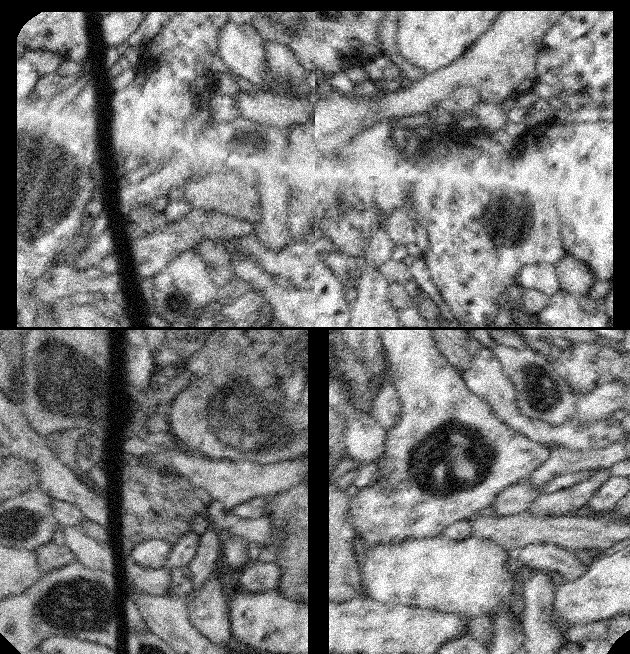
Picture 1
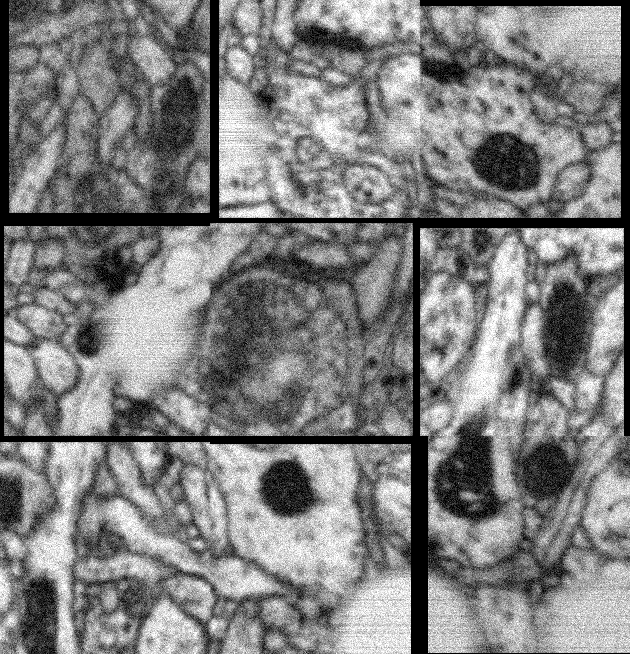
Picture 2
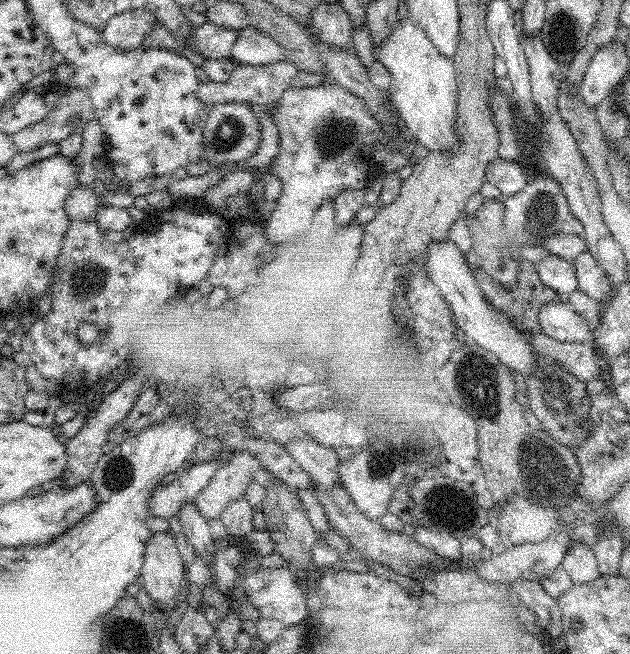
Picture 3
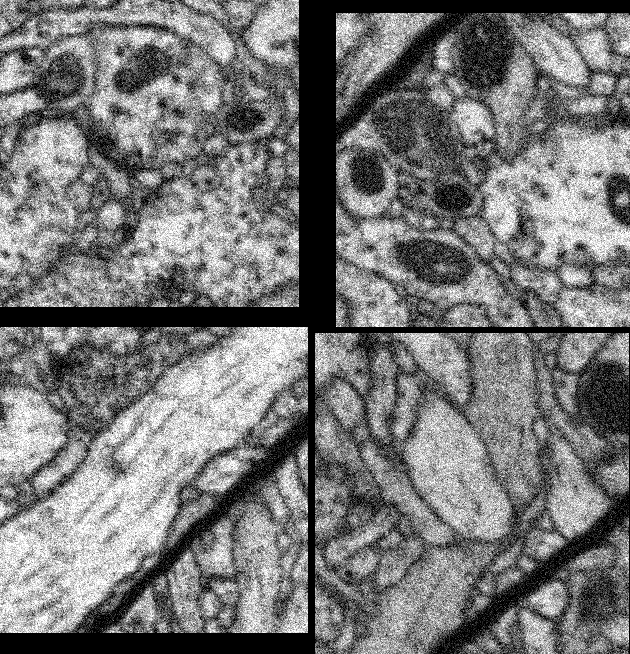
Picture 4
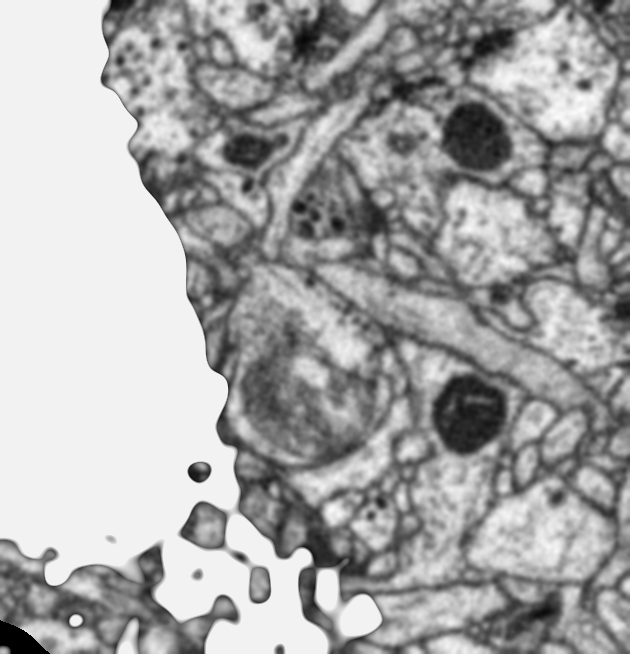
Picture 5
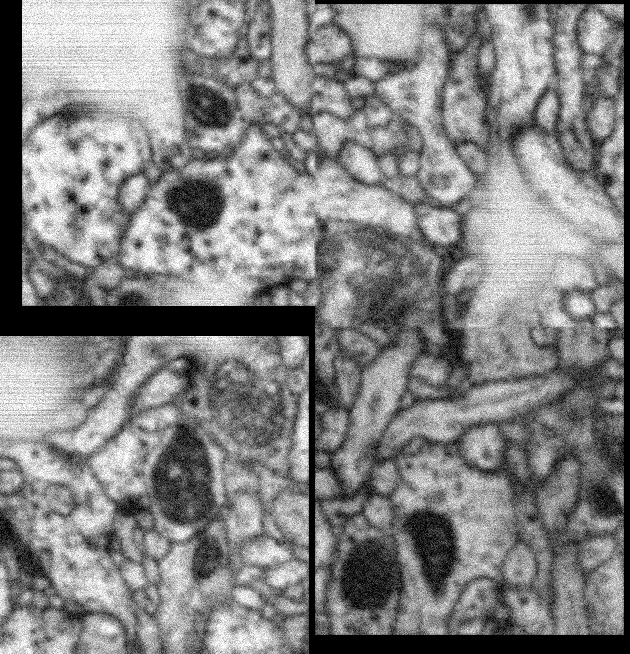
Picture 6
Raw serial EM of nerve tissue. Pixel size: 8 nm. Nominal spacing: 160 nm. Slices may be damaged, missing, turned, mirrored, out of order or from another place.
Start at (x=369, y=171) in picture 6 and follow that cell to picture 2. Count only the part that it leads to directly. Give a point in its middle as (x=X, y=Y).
(x=216, y=546)

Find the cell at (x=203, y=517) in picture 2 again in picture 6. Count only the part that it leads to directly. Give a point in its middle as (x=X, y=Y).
(x=316, y=95)

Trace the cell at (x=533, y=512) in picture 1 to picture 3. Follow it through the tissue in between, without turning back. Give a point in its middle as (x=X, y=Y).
(x=216, y=41)

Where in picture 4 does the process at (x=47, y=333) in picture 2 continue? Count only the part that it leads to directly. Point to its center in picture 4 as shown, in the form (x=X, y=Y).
(x=549, y=598)

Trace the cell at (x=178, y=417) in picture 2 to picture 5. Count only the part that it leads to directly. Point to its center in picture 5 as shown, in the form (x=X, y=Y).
(x=337, y=512)

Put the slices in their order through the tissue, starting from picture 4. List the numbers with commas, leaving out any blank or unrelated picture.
4, 3, 1, 5, 6, 2

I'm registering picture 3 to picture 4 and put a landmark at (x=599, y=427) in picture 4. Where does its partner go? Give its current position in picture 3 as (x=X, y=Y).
(x=553, y=61)

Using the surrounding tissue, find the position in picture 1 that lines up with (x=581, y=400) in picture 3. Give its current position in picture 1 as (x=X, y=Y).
(x=93, y=473)

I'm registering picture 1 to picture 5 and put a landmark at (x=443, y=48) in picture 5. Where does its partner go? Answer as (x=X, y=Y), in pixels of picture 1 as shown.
(x=508, y=111)

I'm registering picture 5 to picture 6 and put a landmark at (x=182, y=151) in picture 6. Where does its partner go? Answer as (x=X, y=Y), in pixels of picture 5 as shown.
(x=231, y=99)

